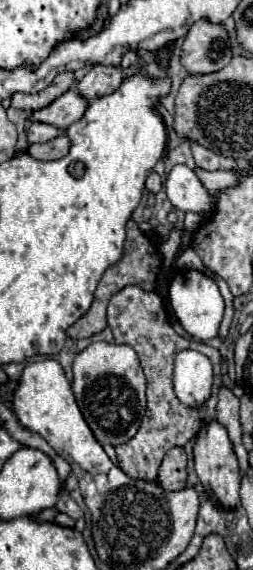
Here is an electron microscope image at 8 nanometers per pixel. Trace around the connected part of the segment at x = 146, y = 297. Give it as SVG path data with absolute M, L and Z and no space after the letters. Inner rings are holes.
M127 285L119 293L115 293L115 297L111 297L109 307L107 307L107 319L109 319L109 327L113 329L115 343L131 345L137 351L141 367L147 377L147 417L143 417L141 427L135 437L131 437L127 443L115 447L117 461L119 461L119 467L127 475L131 475L135 479L145 479L145 481L157 481L157 471L159 471L163 455L177 445L183 447L187 441L191 441L199 433L199 429L205 423L215 419L217 391L221 387L221 371L219 369L221 369L223 357L215 347L207 345L203 341L193 343L193 341L179 337L167 321L161 297L155 291L145 291L137 285ZM183 349L201 351L203 355L207 355L211 359L213 369L215 369L213 395L199 409L181 405L173 391L173 359Z

